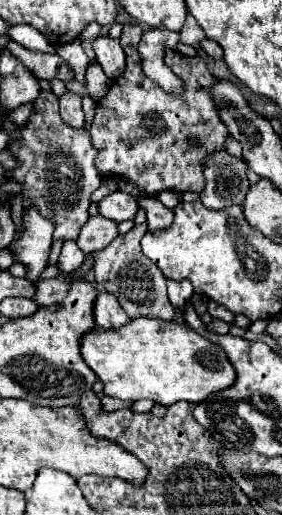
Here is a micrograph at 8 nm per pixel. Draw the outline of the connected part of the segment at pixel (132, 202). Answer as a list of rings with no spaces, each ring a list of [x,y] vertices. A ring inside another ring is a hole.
[[[120,190],[112,192],[110,196],[106,196],[102,200],[102,206],[100,206],[102,216],[106,216],[110,220],[116,220],[116,222],[134,220],[136,214],[138,214],[138,210],[140,210],[140,206],[138,206],[136,196],[120,192]]]

